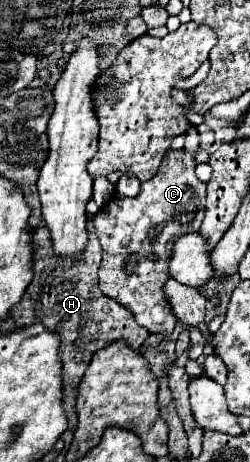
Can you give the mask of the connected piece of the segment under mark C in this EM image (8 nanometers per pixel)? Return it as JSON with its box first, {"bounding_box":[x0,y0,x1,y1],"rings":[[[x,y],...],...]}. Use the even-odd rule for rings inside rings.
{"bounding_box":[93,150,205,334],"rings":[[[169,150],[159,172],[141,184],[141,192],[135,198],[113,194],[93,218],[103,246],[99,268],[101,292],[123,304],[153,334],[171,334],[177,324],[177,316],[163,292],[169,280],[167,264],[171,262],[171,248],[179,236],[197,232],[205,214],[205,184],[195,176],[195,166],[195,154]]]}

